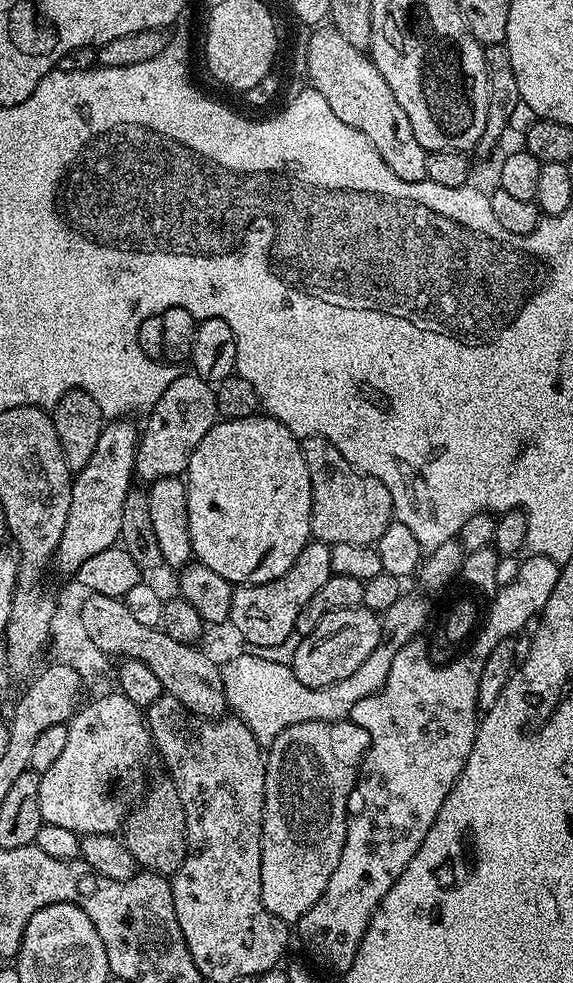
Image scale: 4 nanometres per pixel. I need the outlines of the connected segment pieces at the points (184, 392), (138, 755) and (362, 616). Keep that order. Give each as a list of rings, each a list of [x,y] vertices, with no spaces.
[[[192,372],[181,373],[149,409],[146,424],[136,445],[135,475],[151,482],[158,478],[183,477],[188,463],[202,440],[217,421],[216,394],[213,385]]]
[[[112,690],[109,696],[100,696],[89,704],[81,703],[67,726],[68,737],[62,755],[54,762],[54,766],[50,766],[50,770],[40,773],[38,806],[42,810],[44,823],[62,826],[80,838],[90,834],[119,833],[129,812],[141,803],[146,791],[144,763],[148,755],[153,755],[154,745],[148,732],[145,713],[119,690]]]
[[[363,606],[354,610],[334,610],[334,614],[326,614],[310,634],[299,637],[295,641],[296,649],[292,652],[290,667],[307,688],[330,686],[334,682],[342,682],[342,678],[350,678],[366,658],[370,658],[374,646],[380,641],[380,616]]]

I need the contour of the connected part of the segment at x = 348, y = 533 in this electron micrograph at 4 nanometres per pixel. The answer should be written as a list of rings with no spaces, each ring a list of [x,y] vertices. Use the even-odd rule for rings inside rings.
[[[306,436],[300,440],[302,458],[306,458],[306,470],[310,470],[310,486],[312,487],[312,539],[321,540],[329,546],[350,542],[350,546],[362,546],[363,544],[376,545],[378,538],[386,531],[394,519],[390,490],[378,482],[378,478],[365,476],[359,472],[324,436]]]

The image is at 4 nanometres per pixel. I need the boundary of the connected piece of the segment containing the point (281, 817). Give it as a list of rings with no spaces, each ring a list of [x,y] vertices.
[[[326,720],[298,722],[286,730],[282,730],[282,734],[278,734],[278,738],[274,738],[274,742],[267,745],[264,766],[266,770],[264,813],[262,814],[262,838],[260,839],[260,849],[262,850],[262,862],[260,863],[262,866],[262,894],[260,897],[266,906],[266,910],[289,926],[295,925],[296,921],[302,918],[302,914],[306,914],[306,910],[310,910],[310,906],[314,906],[314,902],[318,902],[318,898],[322,898],[322,890],[326,890],[326,882],[330,882],[330,874],[334,874],[335,868],[338,867],[338,858],[342,858],[342,846],[346,842],[346,834],[350,823],[348,799],[354,796],[354,789],[358,784],[360,764],[364,761],[364,756],[368,752],[369,746],[370,734],[361,732],[357,724],[351,722],[329,722]]]

